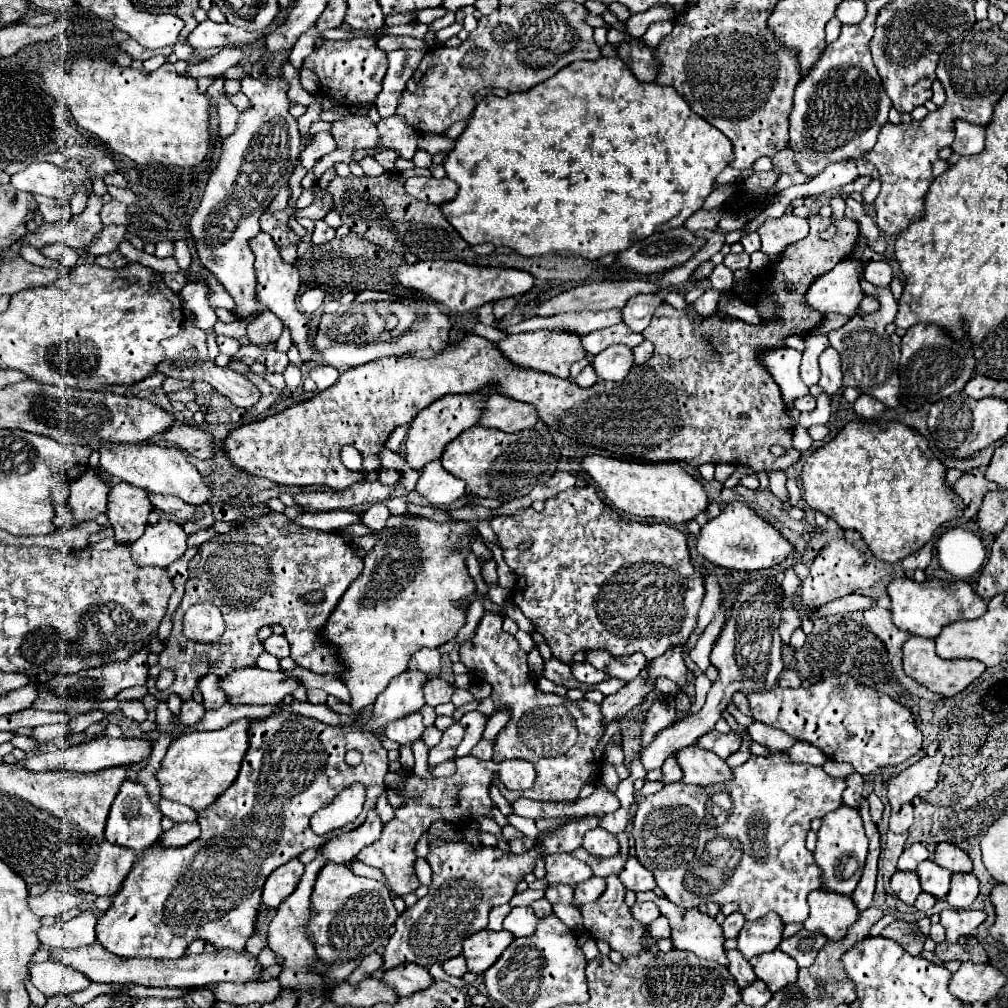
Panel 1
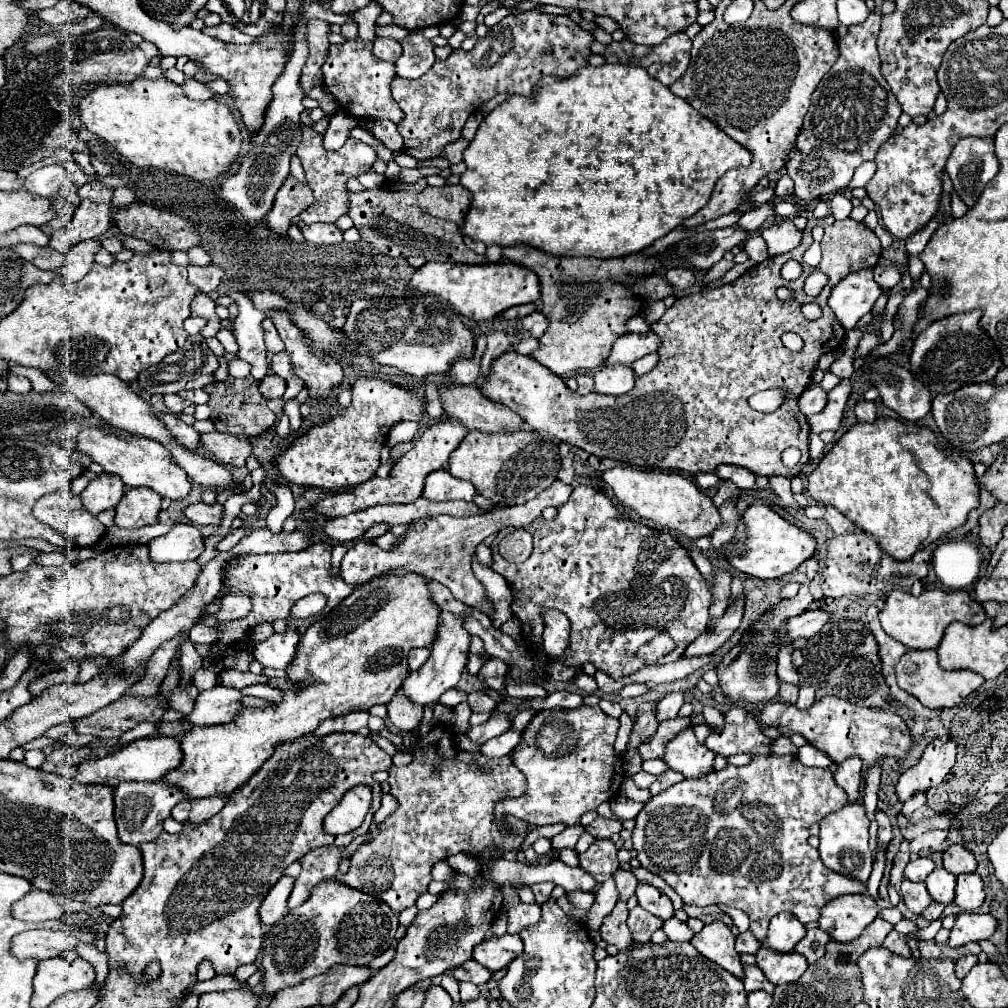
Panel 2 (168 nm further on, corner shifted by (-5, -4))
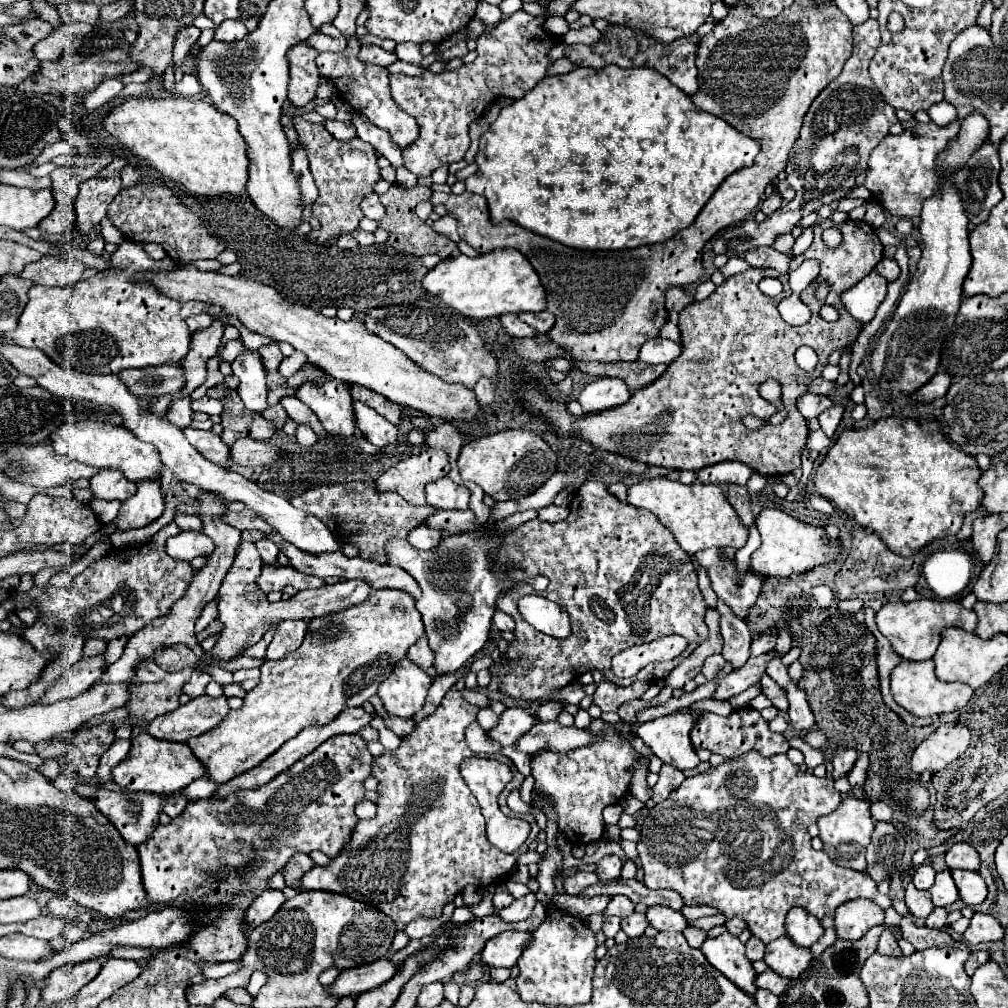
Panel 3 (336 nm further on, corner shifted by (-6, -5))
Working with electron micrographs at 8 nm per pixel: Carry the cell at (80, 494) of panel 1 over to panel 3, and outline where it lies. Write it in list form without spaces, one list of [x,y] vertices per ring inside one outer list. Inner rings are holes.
[[[102,468],[92,480],[90,480],[90,488],[94,492],[96,498],[102,500],[128,500],[136,490],[138,484],[128,480],[120,470],[114,468]]]

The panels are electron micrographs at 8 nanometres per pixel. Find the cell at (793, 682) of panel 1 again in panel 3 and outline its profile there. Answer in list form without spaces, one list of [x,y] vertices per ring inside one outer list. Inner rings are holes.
[[[764,676],[764,678],[762,678],[762,692],[764,692],[764,696],[768,696],[768,698],[772,700],[772,704],[774,704],[778,710],[782,710],[782,712],[788,710],[786,690],[780,688],[770,676]]]

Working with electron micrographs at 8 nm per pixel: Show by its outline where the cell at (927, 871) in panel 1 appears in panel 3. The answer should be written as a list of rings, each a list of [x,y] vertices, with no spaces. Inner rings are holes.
[[[950,870],[936,874],[936,882],[930,888],[930,894],[932,894],[934,906],[950,906],[952,902],[958,900],[958,890],[956,890],[956,884],[952,880]]]

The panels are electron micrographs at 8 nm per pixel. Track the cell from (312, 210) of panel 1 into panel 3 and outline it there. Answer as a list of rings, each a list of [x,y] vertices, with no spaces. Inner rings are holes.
[[[294,116],[294,128],[300,142],[308,146],[310,170],[320,192],[312,206],[312,214],[320,220],[320,228],[310,232],[306,240],[316,246],[330,246],[340,236],[354,232],[364,218],[360,202],[364,196],[374,192],[374,184],[380,180],[380,168],[376,164],[378,158],[374,156],[374,148],[368,142],[362,142],[360,138],[340,142],[324,128],[324,124],[312,124],[300,116]]]

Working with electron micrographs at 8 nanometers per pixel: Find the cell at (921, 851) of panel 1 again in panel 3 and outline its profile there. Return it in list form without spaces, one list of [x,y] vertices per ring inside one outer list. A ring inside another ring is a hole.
[[[922,864],[916,868],[914,876],[912,876],[912,884],[918,888],[918,890],[930,890],[932,884],[934,884],[934,868],[930,864]]]

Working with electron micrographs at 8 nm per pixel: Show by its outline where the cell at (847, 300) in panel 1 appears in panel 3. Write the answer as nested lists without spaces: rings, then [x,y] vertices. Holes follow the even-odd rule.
[[[872,270],[866,278],[862,278],[856,286],[842,294],[842,302],[856,320],[866,324],[874,318],[878,304],[884,300],[886,286],[888,286],[886,278]]]

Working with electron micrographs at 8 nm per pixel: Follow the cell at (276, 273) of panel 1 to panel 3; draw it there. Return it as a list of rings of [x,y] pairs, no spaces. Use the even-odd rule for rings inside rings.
[[[342,380],[306,382],[296,394],[322,422],[324,430],[348,438],[356,430],[352,398]]]

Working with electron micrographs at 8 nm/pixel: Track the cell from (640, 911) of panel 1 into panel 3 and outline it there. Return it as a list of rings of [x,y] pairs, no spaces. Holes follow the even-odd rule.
[[[634,912],[632,916],[628,916],[628,918],[622,920],[622,930],[628,934],[628,938],[642,936],[644,930],[646,930],[646,926],[648,926],[646,916],[644,914],[638,914],[638,912]]]

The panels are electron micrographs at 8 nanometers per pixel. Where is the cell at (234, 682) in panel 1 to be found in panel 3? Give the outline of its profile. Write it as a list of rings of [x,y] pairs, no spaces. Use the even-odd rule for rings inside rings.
[[[198,696],[184,706],[178,706],[174,712],[154,718],[146,732],[158,740],[188,742],[190,738],[212,730],[228,714],[228,710],[224,696]]]

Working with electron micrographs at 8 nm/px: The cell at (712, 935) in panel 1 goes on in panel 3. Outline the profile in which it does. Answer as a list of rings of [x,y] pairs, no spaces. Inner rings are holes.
[[[726,932],[718,938],[708,938],[702,944],[702,952],[708,958],[708,962],[742,992],[752,996],[758,990],[758,986],[754,984],[756,970],[752,968],[752,962],[746,958],[744,944],[734,934]]]

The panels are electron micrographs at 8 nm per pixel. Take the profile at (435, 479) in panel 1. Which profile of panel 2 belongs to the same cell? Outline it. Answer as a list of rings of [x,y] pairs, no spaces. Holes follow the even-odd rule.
[[[447,469],[433,471],[425,479],[423,497],[429,501],[471,501],[475,495],[475,487],[469,481],[453,477]]]

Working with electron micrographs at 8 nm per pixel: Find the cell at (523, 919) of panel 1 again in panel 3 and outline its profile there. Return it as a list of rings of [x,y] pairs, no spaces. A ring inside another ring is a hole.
[[[528,892],[524,898],[514,900],[508,908],[502,908],[500,910],[500,918],[504,922],[520,922],[520,920],[526,920],[532,914],[534,904],[536,904],[536,894]]]

